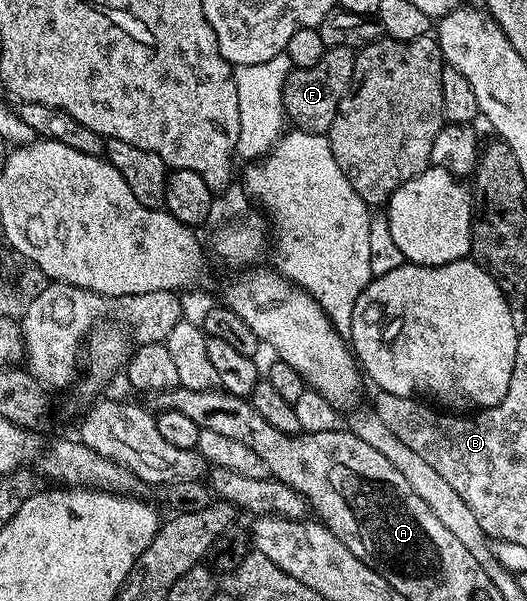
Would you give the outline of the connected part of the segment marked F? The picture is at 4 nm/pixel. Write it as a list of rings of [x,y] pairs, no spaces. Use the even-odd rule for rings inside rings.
[[[328,47],[317,65],[292,69],[283,90],[283,110],[292,128],[314,135],[327,134],[345,93],[351,90],[355,56],[350,47]]]

